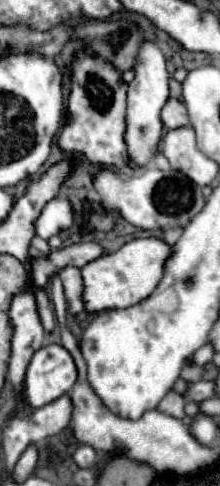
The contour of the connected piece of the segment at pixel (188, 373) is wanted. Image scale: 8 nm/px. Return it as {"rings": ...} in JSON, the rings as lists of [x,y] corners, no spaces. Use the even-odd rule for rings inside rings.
{"rings":[[[188,364],[188,366],[184,366],[180,378],[188,380],[188,382],[198,382],[202,378],[202,368],[196,366],[196,364]]]}

